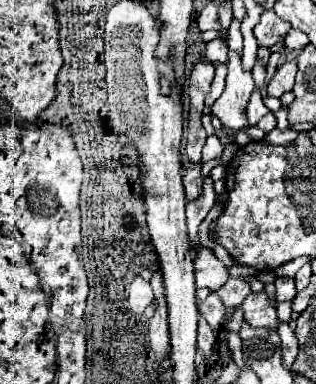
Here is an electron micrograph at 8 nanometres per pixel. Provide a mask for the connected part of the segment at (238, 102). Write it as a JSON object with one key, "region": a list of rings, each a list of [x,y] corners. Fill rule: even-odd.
{"region":[[[228,51],[228,75],[224,93],[210,105],[210,113],[220,117],[220,123],[228,129],[244,129],[248,125],[246,105],[250,101],[250,93],[254,89],[252,71],[244,71],[240,63],[240,55],[236,51]]]}

